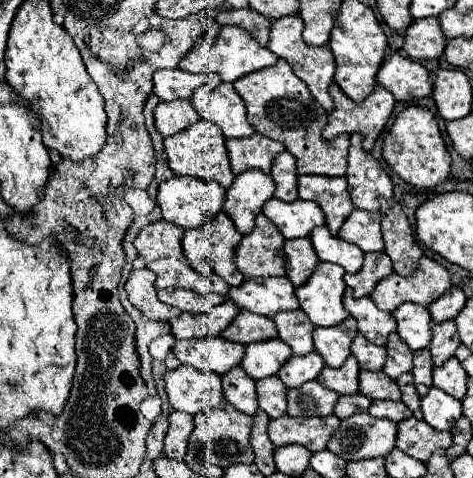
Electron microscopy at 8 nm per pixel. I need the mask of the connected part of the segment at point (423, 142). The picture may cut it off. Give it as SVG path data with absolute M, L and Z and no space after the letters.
M406 107L404 111L398 113L392 129L384 137L382 155L386 163L394 169L394 173L398 173L406 183L414 187L422 187L422 189L436 187L442 181L446 181L450 175L452 159L444 145L438 121L434 113L424 107Z

